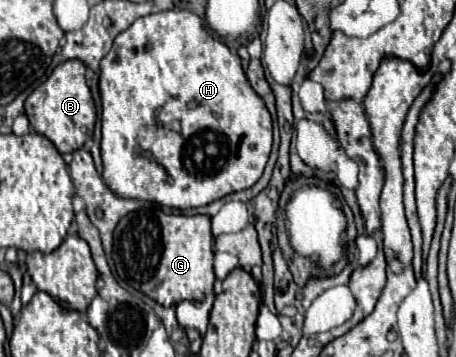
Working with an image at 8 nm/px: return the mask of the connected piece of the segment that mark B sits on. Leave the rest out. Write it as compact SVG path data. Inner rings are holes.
M68 60L54 68L50 78L40 84L24 104L26 116L30 120L30 126L34 132L46 136L60 154L74 152L84 146L88 138L92 138L94 122L96 122L96 106L90 94L90 88L86 84L86 66L76 60Z

